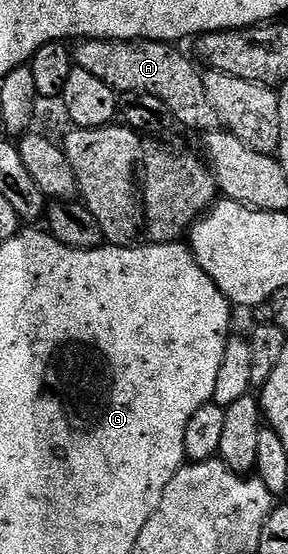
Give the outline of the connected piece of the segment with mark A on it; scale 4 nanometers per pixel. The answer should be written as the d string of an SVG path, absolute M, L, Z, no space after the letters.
M88 38L76 46L79 47L73 50L74 65L97 76L97 80L104 84L109 84L116 94L157 96L157 100L162 100L169 107L169 112L173 112L180 127L188 126L191 130L202 132L220 129L221 119L205 92L200 67L174 45L166 42L118 42Z

